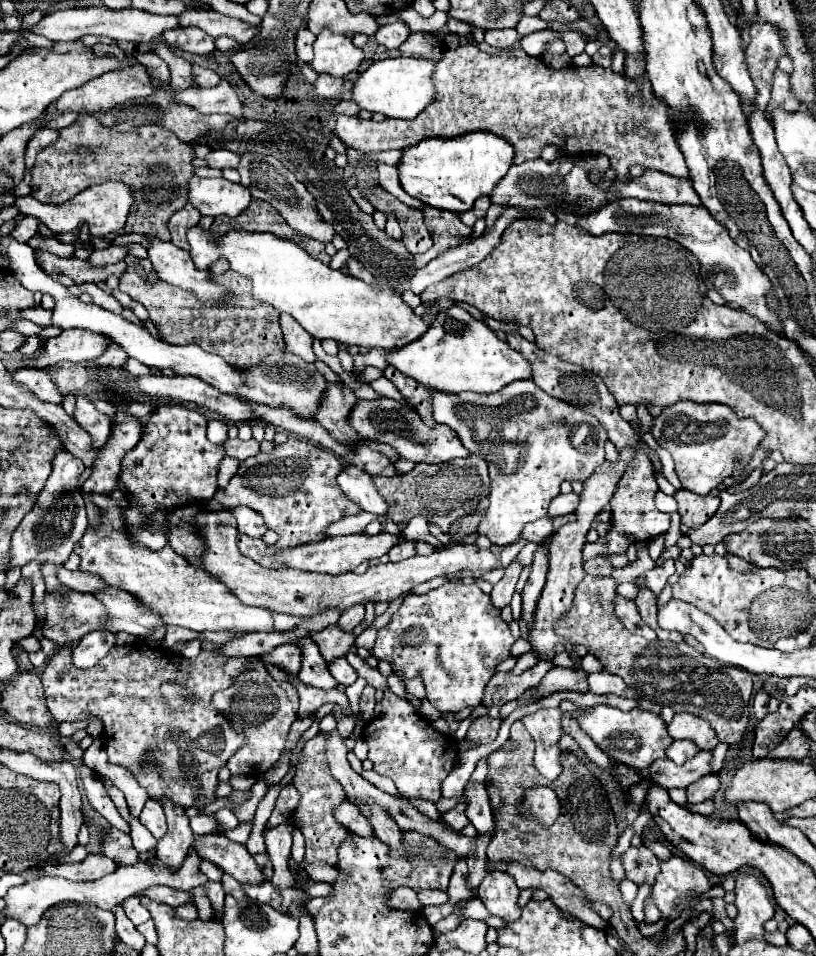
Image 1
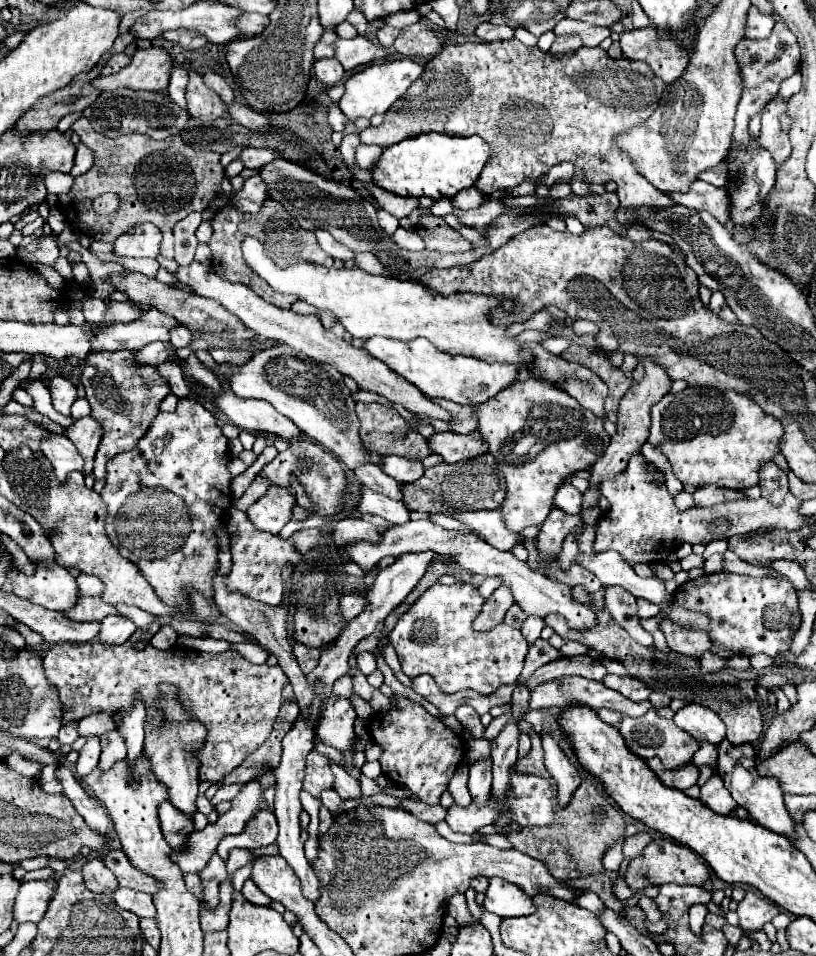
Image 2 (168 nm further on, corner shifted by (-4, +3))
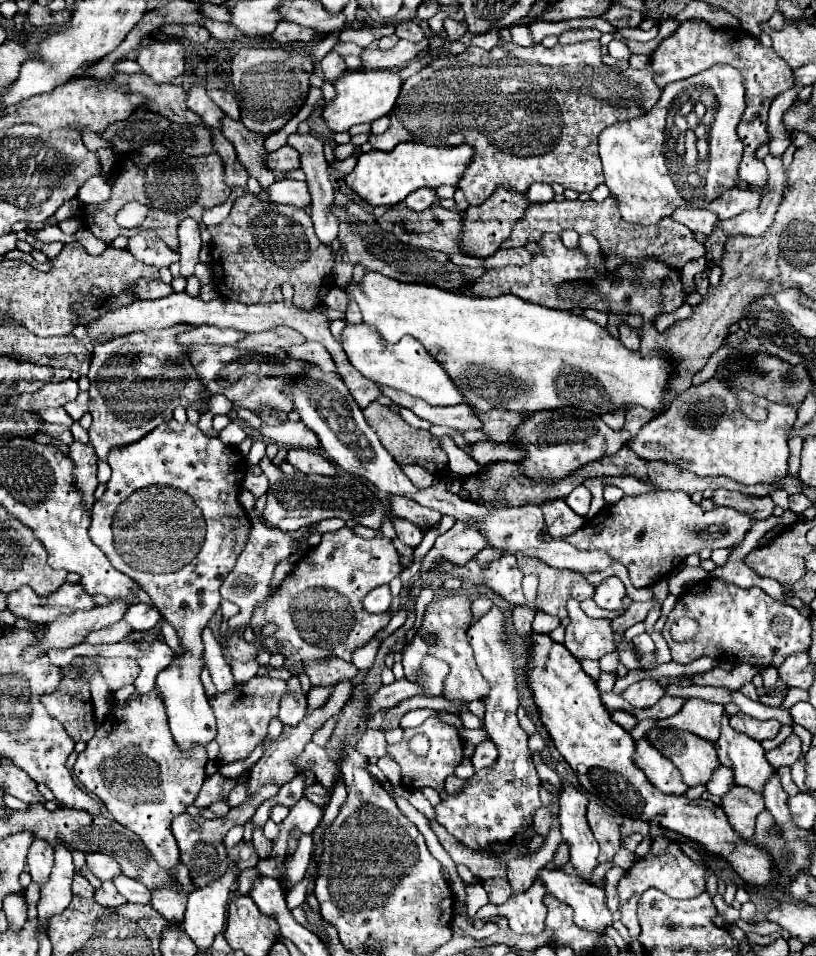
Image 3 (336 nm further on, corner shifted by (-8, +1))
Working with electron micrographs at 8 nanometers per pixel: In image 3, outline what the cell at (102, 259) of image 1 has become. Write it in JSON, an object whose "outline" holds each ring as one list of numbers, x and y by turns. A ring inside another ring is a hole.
{"outline":[[142,230,136,236,132,236,128,240,128,252,132,252,134,258,138,258,140,262,152,264,156,268,178,262,178,252,172,252,162,242,158,232,154,232,154,230]]}

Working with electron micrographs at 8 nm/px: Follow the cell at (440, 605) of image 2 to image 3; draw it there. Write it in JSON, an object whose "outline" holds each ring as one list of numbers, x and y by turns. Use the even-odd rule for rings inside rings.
{"outline":[[454,590,454,592,440,594,438,600,428,604,420,628,416,630,414,638,406,644,406,648,402,652,404,674,410,682,418,682,422,678,424,656,430,654,430,656,436,656,436,658,448,662,450,674,444,680,444,698,446,700,472,702,472,700,486,698,486,694,490,692,490,684,486,682,482,672,478,672,478,666,474,664,472,648,466,640,466,628,472,622,470,606,472,606,472,594,468,590]]}

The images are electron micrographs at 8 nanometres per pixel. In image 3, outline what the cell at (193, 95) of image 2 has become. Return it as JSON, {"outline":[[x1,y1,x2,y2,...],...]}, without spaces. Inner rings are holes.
{"outline":[[222,116,222,134,234,144,238,160,246,166,248,174,254,176,262,188,268,188,276,180,282,180,282,174,266,170,262,160,266,156,266,150,262,146,262,138,254,136,240,120,230,120,230,116]]}

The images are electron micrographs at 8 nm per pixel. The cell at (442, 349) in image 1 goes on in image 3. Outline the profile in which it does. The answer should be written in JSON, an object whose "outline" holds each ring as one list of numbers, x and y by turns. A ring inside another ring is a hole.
{"outline":[[356,324,356,326,346,326,342,332,342,338,344,338,342,348,344,348,350,364,356,370,360,370,366,378,370,378,378,384,386,384,386,386,404,390,434,406,454,406,454,404,466,402,462,390,454,384,454,380,450,380,450,376,442,368,442,364,438,364,438,360,430,358,426,348,422,348,422,344,418,344,418,340,414,340,412,336,404,336,398,344,390,344,374,328,366,326,366,324]]}

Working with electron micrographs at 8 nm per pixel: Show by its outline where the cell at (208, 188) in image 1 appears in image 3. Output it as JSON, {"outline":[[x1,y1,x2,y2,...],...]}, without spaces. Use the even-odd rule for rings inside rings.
{"outline":[[298,180,274,182,268,190,264,190,264,194,272,204,288,204,298,208,306,208,310,204,308,186,306,182,298,182]]}

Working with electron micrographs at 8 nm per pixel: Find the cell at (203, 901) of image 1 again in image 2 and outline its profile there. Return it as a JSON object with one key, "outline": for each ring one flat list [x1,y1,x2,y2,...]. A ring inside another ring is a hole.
{"outline":[[214,854,206,865,206,868,200,872,200,878,206,880,217,879,221,883,226,880,226,865,218,854]]}

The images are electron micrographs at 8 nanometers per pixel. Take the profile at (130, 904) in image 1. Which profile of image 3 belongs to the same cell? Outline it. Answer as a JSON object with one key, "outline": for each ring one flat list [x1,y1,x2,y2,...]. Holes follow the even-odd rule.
{"outline":[[124,874,122,876,116,876,112,882,114,882,114,886,118,888,118,892,128,902,134,902,134,904,150,904,150,890,144,884,136,882,136,880,132,880,132,878,124,876]]}

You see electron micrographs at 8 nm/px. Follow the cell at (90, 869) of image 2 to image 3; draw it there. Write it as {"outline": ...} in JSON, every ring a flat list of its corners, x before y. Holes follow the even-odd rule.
{"outline":[[102,882,102,886,96,890,94,898,102,906,120,906,120,904,126,904,124,896,118,894,118,890,114,888,112,882]]}

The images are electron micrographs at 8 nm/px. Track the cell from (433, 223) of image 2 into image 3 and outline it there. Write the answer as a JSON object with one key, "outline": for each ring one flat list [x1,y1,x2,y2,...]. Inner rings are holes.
{"outline":[[500,186,484,204,470,206,465,211,466,217,462,221,462,252,466,252,472,258,492,256,500,248,500,244,510,236,512,224,524,216,526,206,528,200,524,198,524,194,512,192,508,186]]}

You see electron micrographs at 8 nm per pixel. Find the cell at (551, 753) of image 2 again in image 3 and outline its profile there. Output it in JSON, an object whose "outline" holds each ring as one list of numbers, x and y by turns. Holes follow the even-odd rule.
{"outline":[[564,762,556,764,556,772,562,776,562,792,560,792,560,832,564,842,570,848,570,862,580,872,580,876,590,882,590,872,596,868,598,856,598,842,594,840,588,822,586,822,586,804,588,796,582,788,572,786,566,780,566,766]]}

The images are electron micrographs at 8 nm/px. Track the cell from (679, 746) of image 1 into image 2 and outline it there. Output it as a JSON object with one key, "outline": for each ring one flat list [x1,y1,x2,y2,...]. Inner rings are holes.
{"outline":[[702,744,698,754,694,754,694,764,700,766,700,764,706,764,710,766,712,770,716,770,716,760,718,760,718,752,716,752,716,746,714,744]]}

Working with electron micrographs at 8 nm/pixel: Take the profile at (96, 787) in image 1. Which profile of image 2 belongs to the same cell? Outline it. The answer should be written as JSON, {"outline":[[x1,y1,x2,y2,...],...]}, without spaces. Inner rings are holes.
{"outline":[[88,736,84,748,80,750,80,758,76,762,76,772,80,776,88,774,88,770,96,768,98,758,100,758,100,740,96,736]]}

